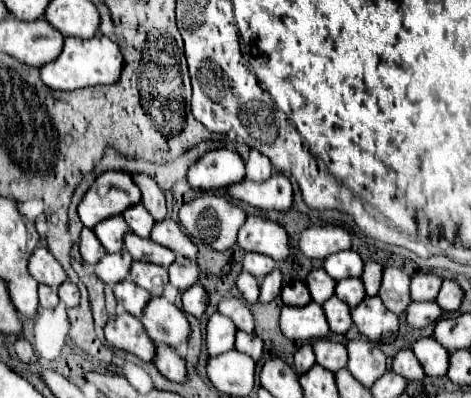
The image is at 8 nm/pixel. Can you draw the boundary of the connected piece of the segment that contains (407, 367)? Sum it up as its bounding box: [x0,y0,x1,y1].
[392,347,424,381]

